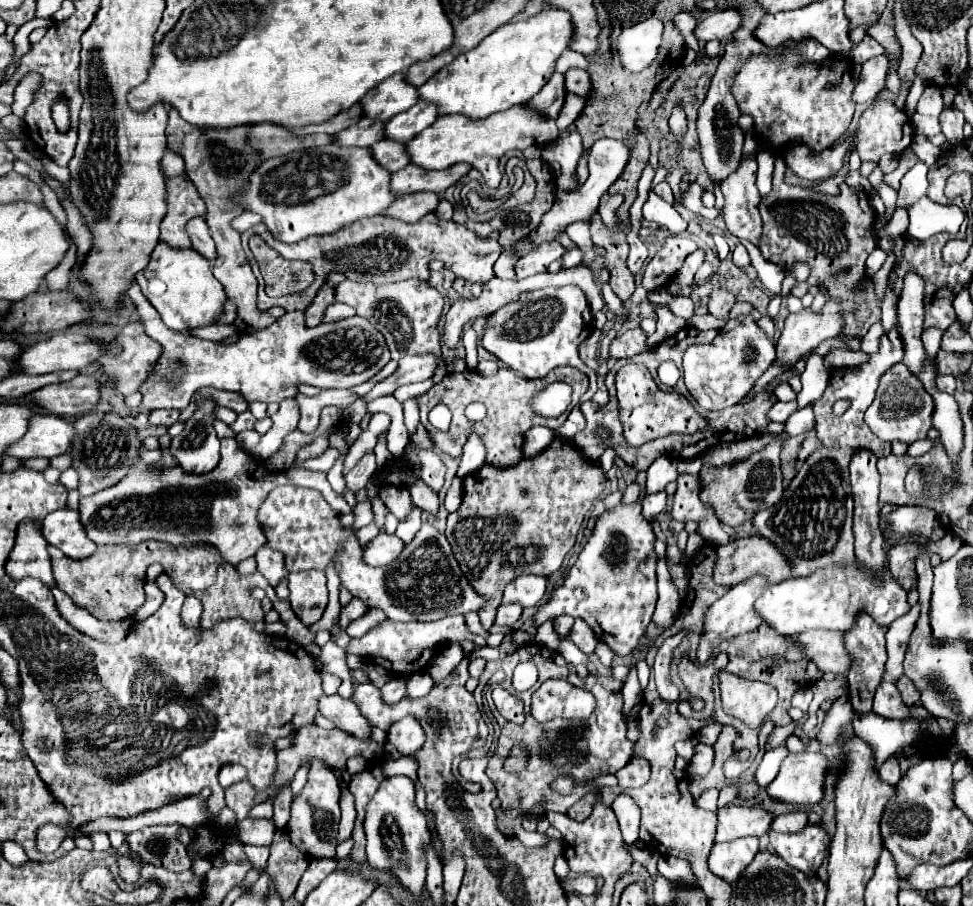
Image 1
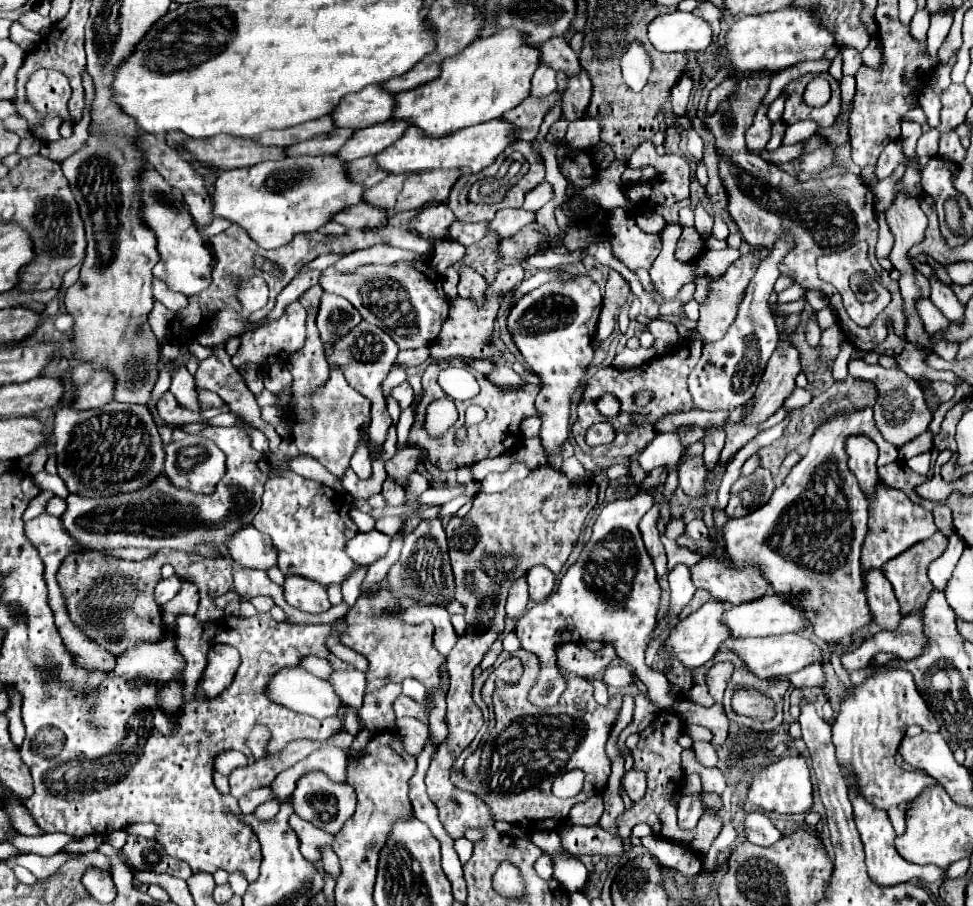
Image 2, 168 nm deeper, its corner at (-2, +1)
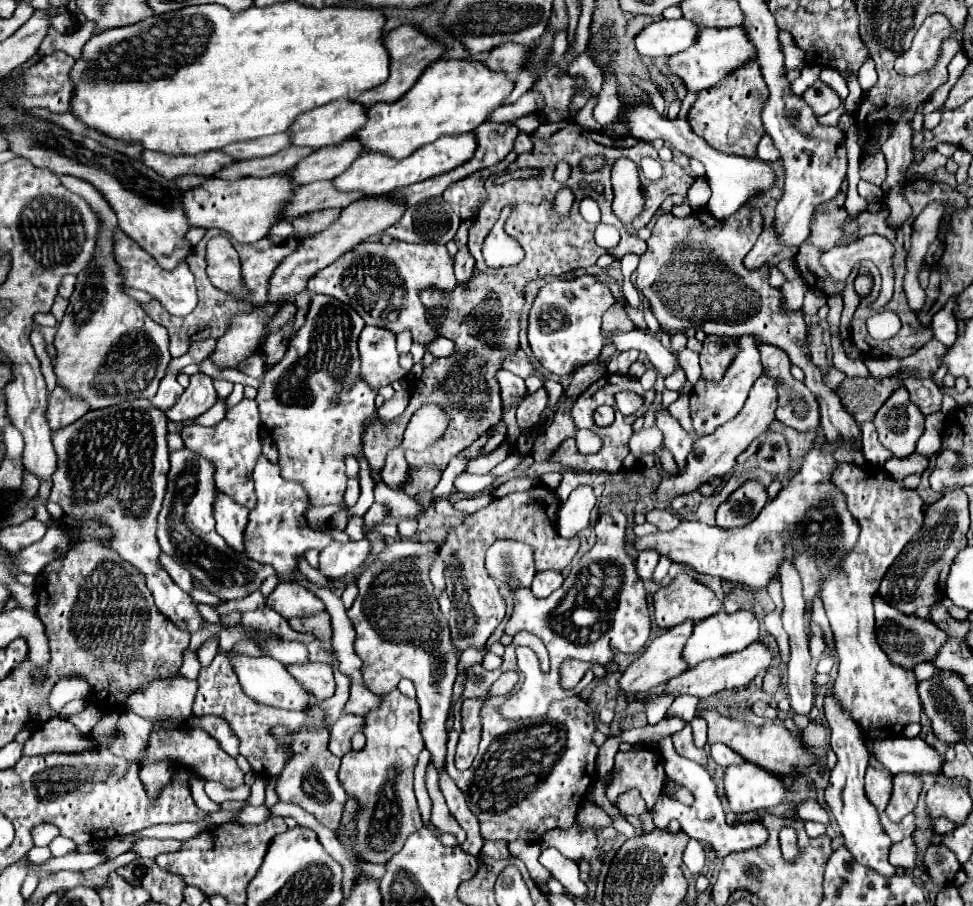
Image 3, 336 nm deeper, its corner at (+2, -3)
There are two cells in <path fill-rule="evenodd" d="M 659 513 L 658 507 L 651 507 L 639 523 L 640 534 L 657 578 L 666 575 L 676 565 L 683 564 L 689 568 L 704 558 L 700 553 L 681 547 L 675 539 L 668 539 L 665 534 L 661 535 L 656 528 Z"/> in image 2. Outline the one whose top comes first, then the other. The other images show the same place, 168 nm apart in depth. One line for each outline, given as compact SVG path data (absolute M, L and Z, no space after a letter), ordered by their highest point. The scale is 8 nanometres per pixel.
M651 507L642 520L639 523L640 534L643 539L646 552L657 573L657 578L661 578L662 575L666 575L669 572L667 568L667 557L664 551L664 545L660 541L660 533L658 528L656 528L657 519L659 518L658 507Z
M665 534L660 535L660 541L664 545L664 551L666 553L667 568L669 571L674 568L676 565L686 565L688 568L692 565L702 561L704 558L700 553L692 552L684 547L681 547L677 544L677 541L674 539L668 539Z

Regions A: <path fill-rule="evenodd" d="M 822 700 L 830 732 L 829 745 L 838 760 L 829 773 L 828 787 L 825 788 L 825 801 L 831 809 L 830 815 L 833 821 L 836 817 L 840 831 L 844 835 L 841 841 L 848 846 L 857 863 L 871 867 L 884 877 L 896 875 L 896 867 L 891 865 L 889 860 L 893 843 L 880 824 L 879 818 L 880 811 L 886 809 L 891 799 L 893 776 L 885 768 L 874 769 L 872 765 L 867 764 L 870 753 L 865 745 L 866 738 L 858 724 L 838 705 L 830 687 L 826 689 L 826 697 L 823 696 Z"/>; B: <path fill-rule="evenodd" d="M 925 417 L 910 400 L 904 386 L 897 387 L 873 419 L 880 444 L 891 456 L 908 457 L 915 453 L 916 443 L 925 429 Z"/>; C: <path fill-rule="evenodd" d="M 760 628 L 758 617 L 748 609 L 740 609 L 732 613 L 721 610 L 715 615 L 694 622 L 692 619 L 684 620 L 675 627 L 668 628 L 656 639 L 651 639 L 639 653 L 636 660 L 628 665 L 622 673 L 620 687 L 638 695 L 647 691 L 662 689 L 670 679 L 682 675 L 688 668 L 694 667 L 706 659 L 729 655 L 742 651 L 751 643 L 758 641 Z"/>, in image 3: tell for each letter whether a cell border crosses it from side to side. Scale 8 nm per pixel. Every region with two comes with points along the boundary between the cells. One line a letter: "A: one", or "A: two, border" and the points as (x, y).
A: two, border (867, 764), (864, 772), (863, 791), (868, 800), (879, 811)
B: one
C: two, border (696, 622), (682, 652), (683, 658), (689, 667)

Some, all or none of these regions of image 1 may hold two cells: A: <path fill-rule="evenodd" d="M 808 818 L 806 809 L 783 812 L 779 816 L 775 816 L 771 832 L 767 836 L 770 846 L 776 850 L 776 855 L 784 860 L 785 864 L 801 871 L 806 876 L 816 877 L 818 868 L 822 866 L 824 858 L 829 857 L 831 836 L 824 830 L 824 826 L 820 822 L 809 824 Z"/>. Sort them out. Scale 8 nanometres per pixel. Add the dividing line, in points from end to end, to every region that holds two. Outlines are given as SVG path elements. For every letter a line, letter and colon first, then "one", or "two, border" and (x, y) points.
A: two, border (808, 824), (792, 832), (771, 830)

